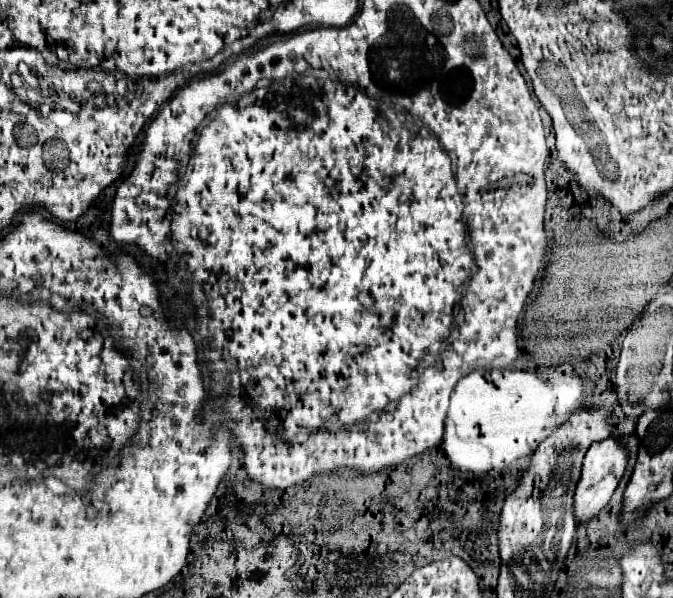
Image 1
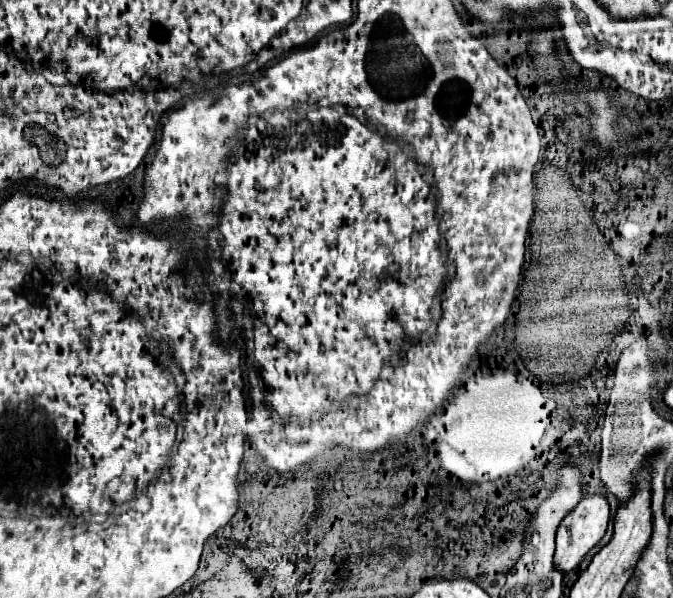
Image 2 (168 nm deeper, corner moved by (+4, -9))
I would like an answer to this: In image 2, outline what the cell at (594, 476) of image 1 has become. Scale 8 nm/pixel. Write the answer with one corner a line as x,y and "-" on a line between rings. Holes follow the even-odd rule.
594,493
590,497
584,497
560,523
556,533
556,553
554,553
554,565
568,573
570,569
578,567
582,557
604,537
606,527
610,519
610,505
602,493

